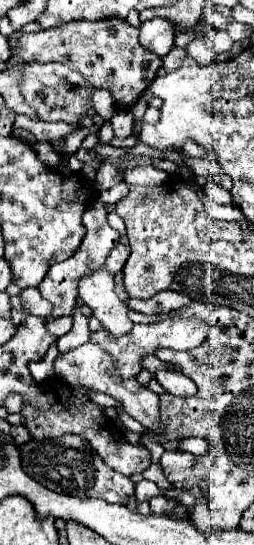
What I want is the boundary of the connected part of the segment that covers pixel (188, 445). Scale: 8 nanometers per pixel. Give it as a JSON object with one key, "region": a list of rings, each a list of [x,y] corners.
{"region":[[[193,437],[193,439],[183,439],[181,441],[181,449],[189,451],[193,455],[205,455],[207,453],[207,441],[201,437]]]}

